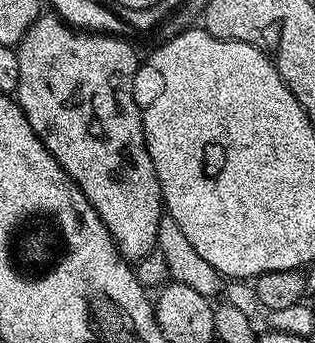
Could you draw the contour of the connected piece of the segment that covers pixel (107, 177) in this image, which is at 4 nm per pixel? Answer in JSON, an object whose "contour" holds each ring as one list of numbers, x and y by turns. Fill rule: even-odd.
{"contour":[[39,16,28,25,27,32,19,40,19,106,47,150,89,199,118,245,120,255,126,257,128,262,136,263,150,249,152,252,156,248,159,221,165,215,163,193,153,171,153,159,149,159,149,151,145,147,143,117,135,101,135,72,140,67,141,57,135,54,129,42,123,41,127,39,122,36,80,31,58,16,50,16]]}

